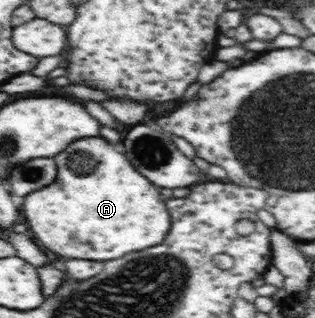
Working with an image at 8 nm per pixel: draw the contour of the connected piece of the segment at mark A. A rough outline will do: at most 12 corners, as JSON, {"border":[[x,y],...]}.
{"border":[[101,136],[29,193],[32,237],[69,259],[159,245],[172,221]]}

